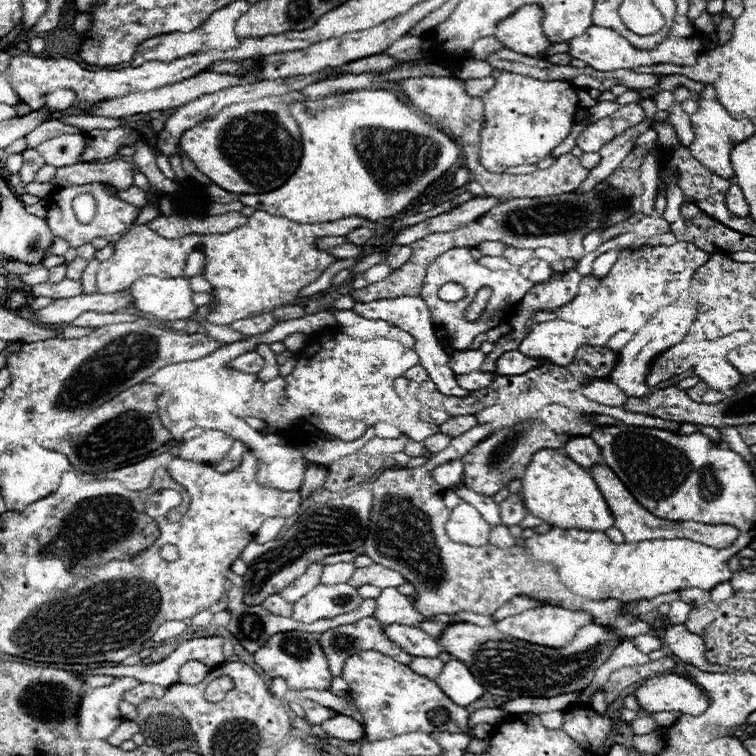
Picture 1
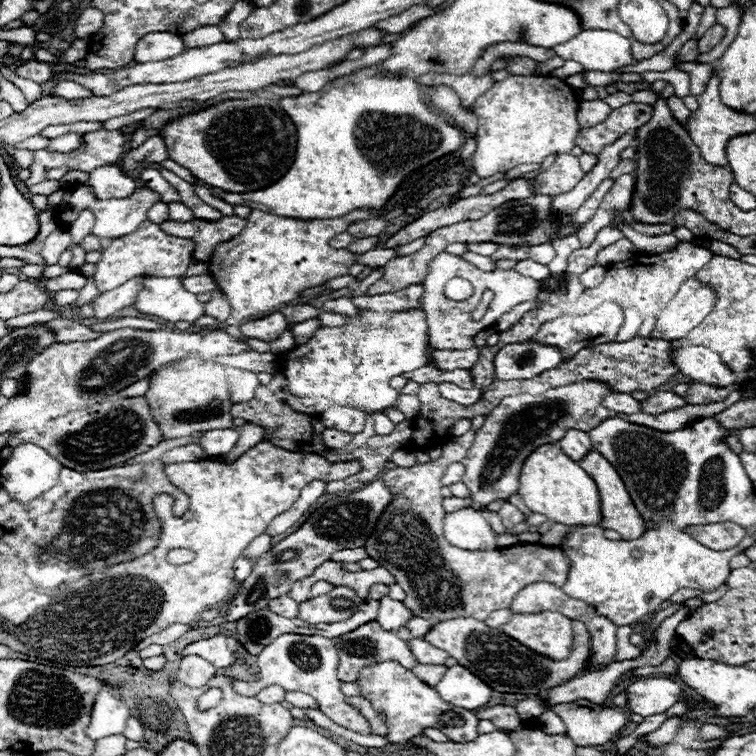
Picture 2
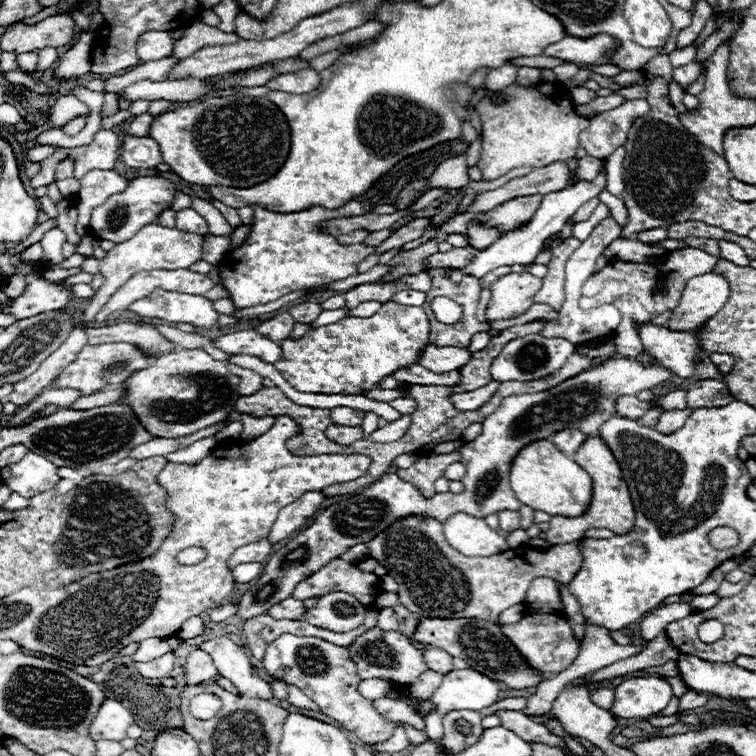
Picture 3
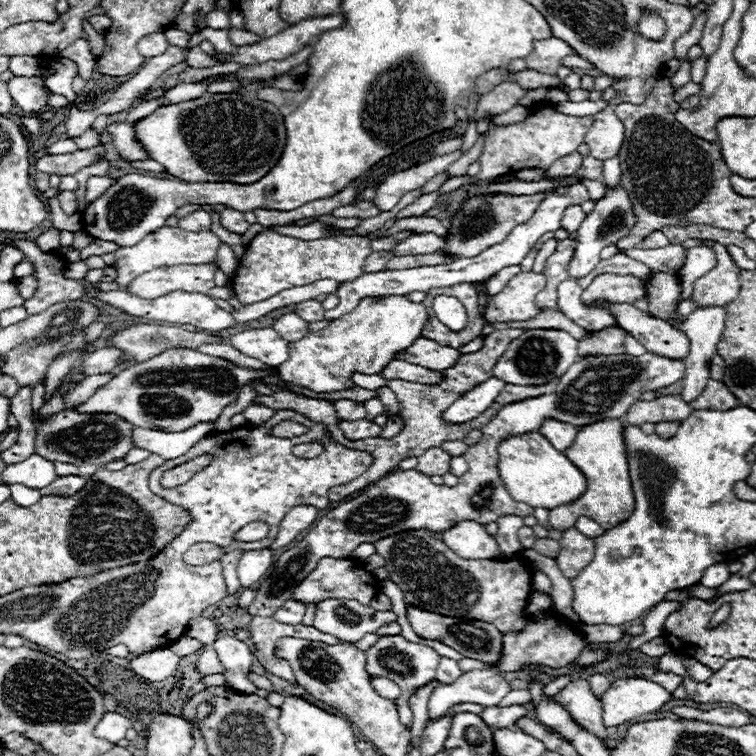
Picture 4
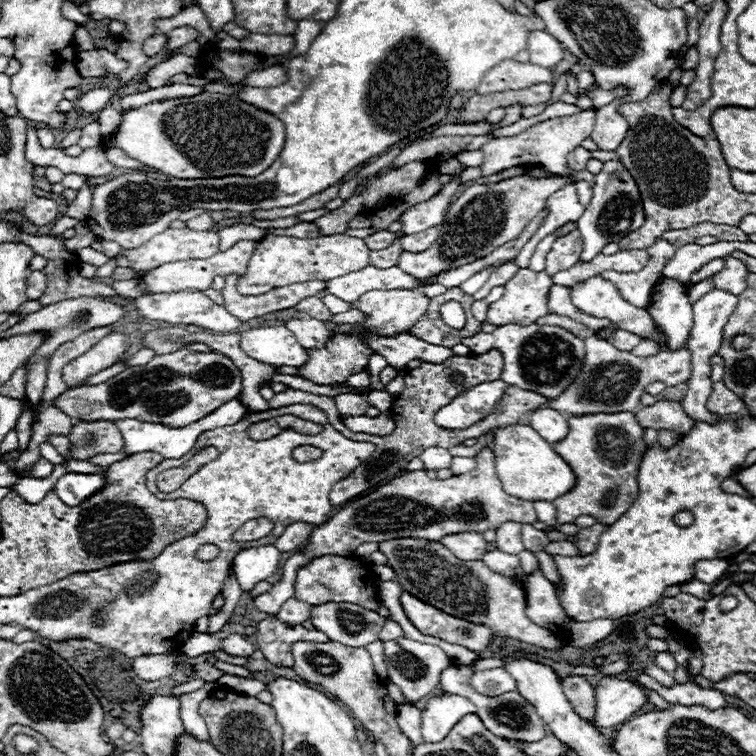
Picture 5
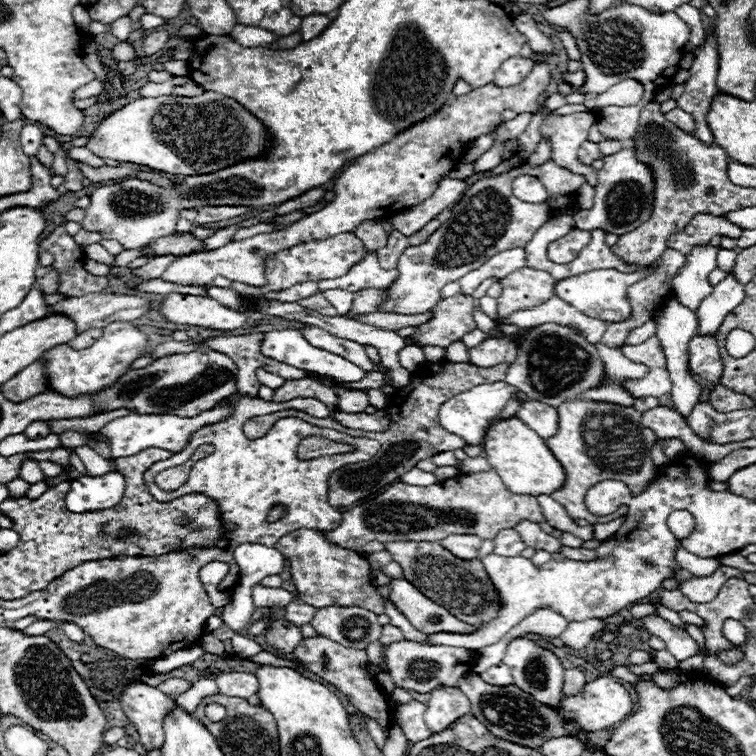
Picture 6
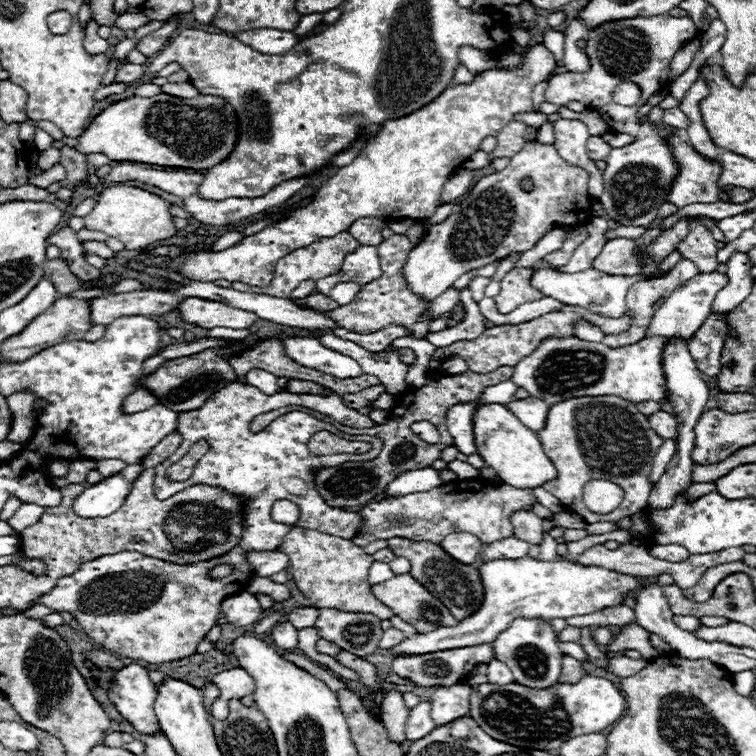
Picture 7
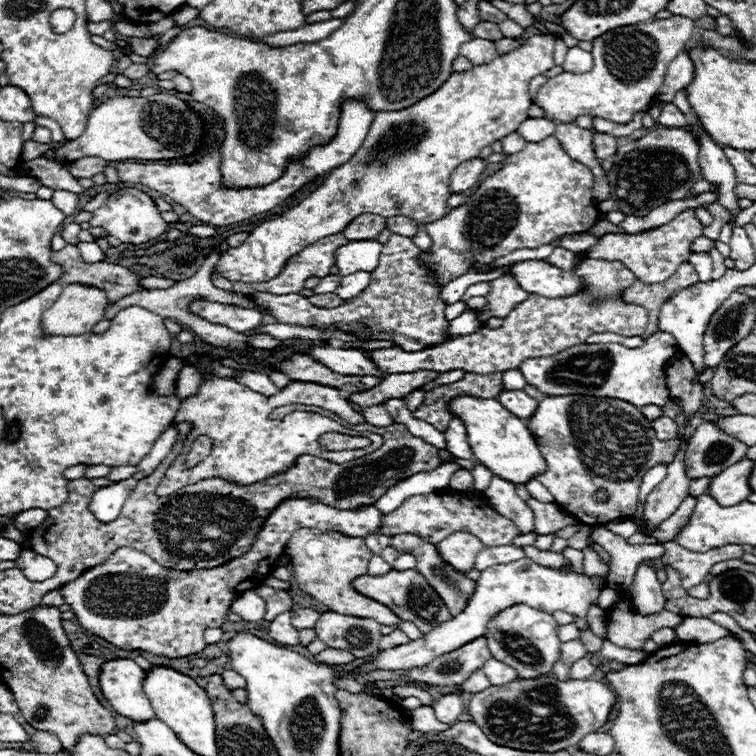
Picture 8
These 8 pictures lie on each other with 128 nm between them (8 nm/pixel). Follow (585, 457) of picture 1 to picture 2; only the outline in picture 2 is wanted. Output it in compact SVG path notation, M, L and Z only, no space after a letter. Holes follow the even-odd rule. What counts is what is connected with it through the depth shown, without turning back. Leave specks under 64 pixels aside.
M568 430L564 434L564 438L558 440L558 446L566 456L572 456L572 460L576 460L576 462L580 458L584 458L586 452L592 450L592 442L590 442L588 434L580 432L580 430Z

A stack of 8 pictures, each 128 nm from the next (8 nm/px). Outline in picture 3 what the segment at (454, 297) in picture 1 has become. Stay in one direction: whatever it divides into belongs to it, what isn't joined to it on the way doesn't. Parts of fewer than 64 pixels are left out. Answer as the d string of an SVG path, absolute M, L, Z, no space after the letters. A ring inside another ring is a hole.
M604 170L592 180L592 182L578 182L576 186L570 186L570 188L564 188L564 190L558 190L558 192L550 192L542 198L538 210L534 212L532 220L524 222L520 228L516 230L510 230L506 234L500 236L500 240L496 240L496 244L488 246L486 250L480 250L474 260L464 266L464 268L456 268L456 270L450 270L448 272L448 278L454 283L458 283L462 280L462 276L476 276L476 278L482 278L484 274L488 274L490 270L498 268L498 266L514 266L514 264L528 264L536 258L536 254L540 252L542 244L546 242L546 238L550 234L556 234L564 228L566 220L584 204L588 202L590 198L596 198L606 186L606 174Z

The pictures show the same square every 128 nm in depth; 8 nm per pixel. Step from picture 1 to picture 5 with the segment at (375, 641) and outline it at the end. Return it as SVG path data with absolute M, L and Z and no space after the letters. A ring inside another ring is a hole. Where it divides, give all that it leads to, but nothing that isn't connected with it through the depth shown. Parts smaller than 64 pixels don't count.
M408 638L384 642L384 656L388 662L388 680L394 682L402 690L402 694L406 696L406 702L410 702L410 704L428 696L430 692L434 692L440 686L442 672L452 664L452 660L444 654L444 650L440 646L420 644L416 640L408 640Z

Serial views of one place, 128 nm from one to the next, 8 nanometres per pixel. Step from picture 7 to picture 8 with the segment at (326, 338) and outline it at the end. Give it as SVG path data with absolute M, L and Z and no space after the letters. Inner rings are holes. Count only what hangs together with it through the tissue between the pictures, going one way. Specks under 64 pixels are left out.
M586 258L572 270L572 274L580 276L584 282L584 288L578 294L562 298L544 298L530 294L524 302L516 304L516 308L504 318L504 324L496 330L480 328L474 334L458 336L454 340L418 352L384 348L368 354L372 356L372 360L376 360L378 368L388 374L412 372L418 368L428 368L434 372L464 370L490 374L518 368L528 358L554 356L568 350L570 346L584 344L590 334L612 332L620 336L642 336L648 324L648 312L638 304L626 304L622 298L622 294L636 282L636 276L628 268L624 268L624 264Z

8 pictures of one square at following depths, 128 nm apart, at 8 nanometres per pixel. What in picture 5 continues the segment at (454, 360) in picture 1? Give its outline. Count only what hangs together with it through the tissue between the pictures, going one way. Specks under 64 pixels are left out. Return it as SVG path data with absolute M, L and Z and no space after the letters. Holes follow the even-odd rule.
M402 332L402 334L396 334L396 336L380 336L380 334L366 334L364 336L366 344L382 354L388 364L392 364L392 368L398 370L398 377L386 386L386 390L390 394L397 396L402 393L404 389L404 368L410 360L418 358L418 360L424 360L424 362L430 362L430 364L440 364L444 360L448 360L452 356L452 350L450 348L444 348L444 346L434 346L434 344L428 344L408 332Z

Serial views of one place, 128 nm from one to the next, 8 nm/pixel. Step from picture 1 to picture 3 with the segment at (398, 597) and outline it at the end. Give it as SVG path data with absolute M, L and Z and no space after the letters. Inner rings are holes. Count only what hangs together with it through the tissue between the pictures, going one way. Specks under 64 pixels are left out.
M384 608L380 610L380 616L378 616L378 624L376 624L380 630L398 630L398 620L396 620L396 614L392 608Z

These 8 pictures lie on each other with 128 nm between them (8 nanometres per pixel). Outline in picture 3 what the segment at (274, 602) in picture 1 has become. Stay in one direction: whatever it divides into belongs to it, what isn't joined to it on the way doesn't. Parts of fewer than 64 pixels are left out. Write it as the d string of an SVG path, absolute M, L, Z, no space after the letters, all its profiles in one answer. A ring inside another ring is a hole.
M288 598L288 600L282 600L280 604L272 606L268 614L276 620L302 620L304 612L306 612L306 608L304 608L302 600Z

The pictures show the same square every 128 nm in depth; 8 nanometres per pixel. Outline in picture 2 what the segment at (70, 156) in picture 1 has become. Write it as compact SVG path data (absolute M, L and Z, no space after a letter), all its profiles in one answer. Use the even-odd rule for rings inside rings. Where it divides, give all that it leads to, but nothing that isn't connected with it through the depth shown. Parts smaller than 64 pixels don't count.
M68 132L64 136L58 136L50 142L48 150L52 152L70 152L72 148L78 148L80 146L80 140L82 140L82 134L74 134L74 132Z

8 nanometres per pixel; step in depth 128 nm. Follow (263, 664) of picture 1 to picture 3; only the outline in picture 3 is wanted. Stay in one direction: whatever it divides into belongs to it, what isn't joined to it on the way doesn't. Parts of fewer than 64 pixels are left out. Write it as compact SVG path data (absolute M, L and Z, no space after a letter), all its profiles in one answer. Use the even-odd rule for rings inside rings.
M284 634L266 648L262 664L264 670L276 680L284 678L286 682L304 690L304 694L312 698L312 702L316 702L326 716L342 722L342 726L356 734L364 744L380 744L388 740L394 734L394 728L398 726L396 722L386 720L374 708L372 700L366 700L358 692L358 684L362 682L362 678L358 676L356 664L346 648L328 644L320 638Z

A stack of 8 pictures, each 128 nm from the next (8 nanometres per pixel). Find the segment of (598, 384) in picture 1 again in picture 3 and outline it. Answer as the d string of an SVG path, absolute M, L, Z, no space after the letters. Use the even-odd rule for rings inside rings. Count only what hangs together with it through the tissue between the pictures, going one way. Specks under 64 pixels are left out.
M624 396L624 398L618 400L618 406L616 406L618 416L630 418L630 420L642 418L650 408L652 408L650 402L642 402L642 400L638 400L636 396Z

